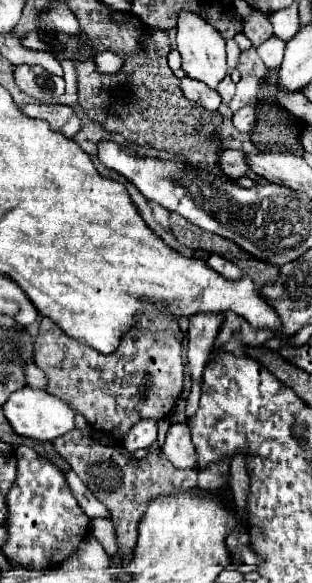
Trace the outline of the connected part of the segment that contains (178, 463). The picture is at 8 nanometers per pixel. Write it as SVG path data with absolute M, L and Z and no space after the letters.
M172 424L162 452L174 464L174 468L196 468L196 450L190 440L188 424Z

